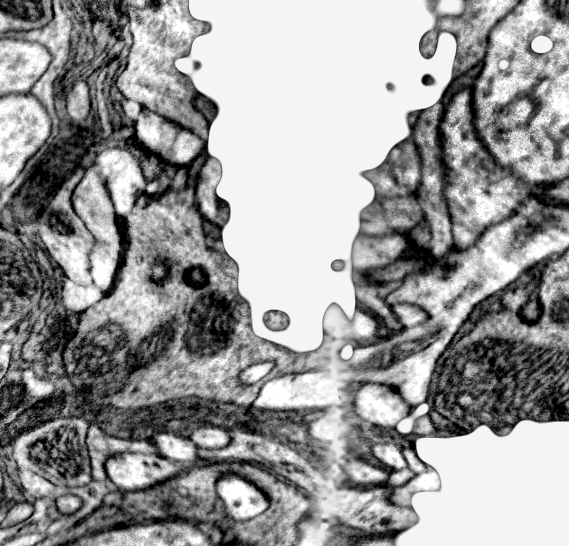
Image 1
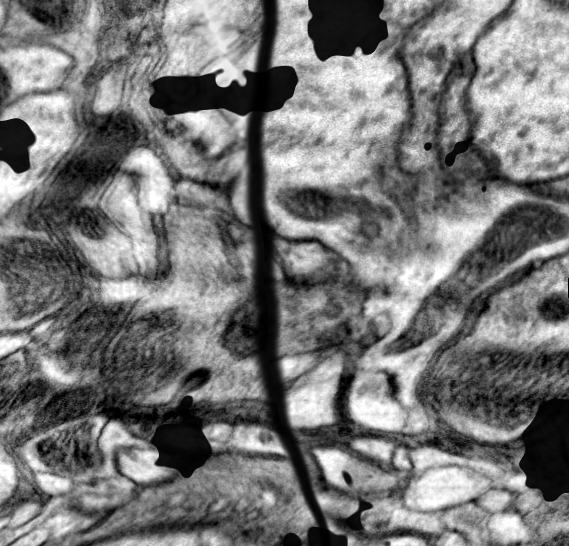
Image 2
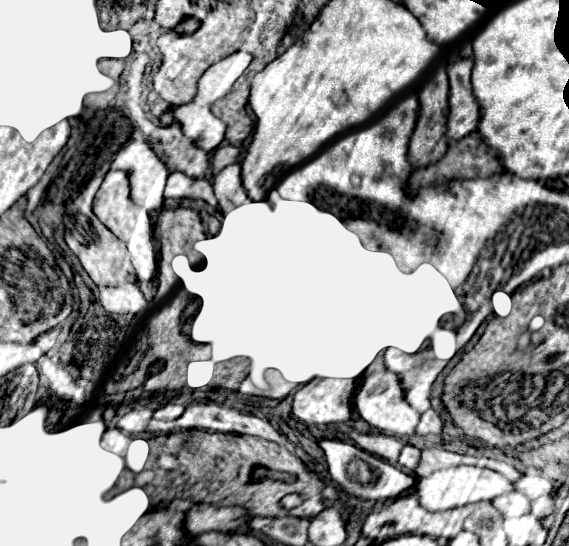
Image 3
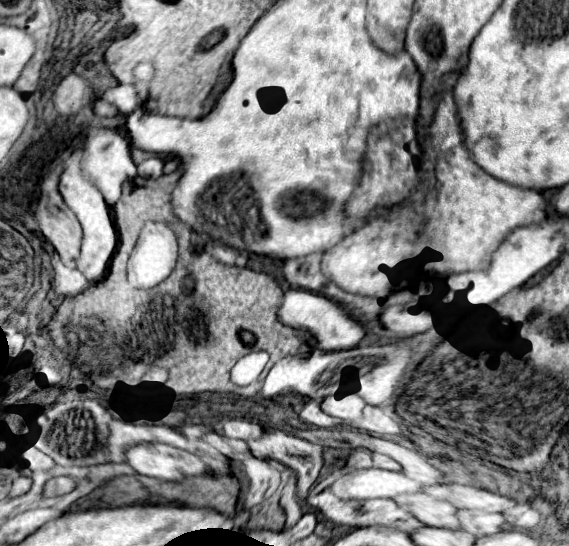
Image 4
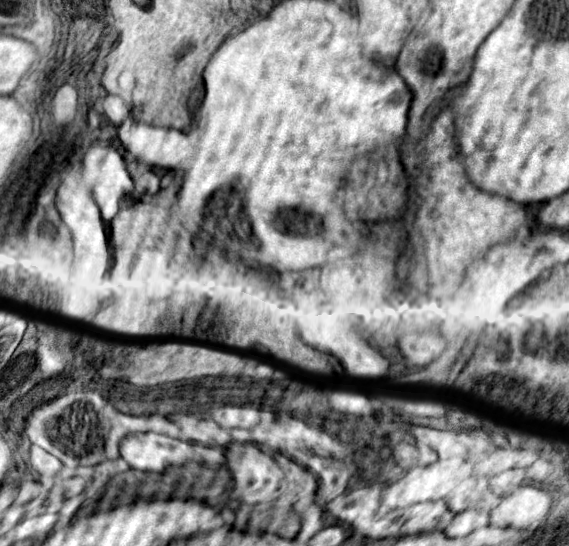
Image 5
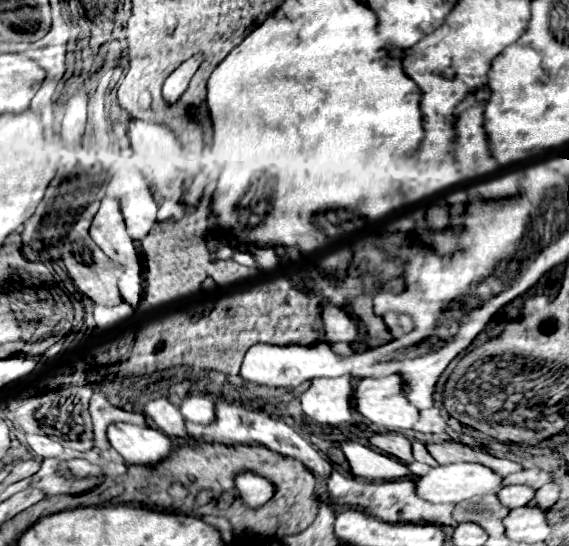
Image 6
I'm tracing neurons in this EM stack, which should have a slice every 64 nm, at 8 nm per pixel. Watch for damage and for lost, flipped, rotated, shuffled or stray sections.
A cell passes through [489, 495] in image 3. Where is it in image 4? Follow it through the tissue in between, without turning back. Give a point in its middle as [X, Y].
[377, 482]

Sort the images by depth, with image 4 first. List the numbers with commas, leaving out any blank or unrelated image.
4, 5, 1, 6, 2, 3

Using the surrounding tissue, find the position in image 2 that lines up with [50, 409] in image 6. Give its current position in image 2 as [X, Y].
[57, 441]

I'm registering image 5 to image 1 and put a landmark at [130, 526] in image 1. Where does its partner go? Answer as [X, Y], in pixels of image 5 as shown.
[142, 507]

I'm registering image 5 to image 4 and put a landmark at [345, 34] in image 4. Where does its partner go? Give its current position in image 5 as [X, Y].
[324, 64]

